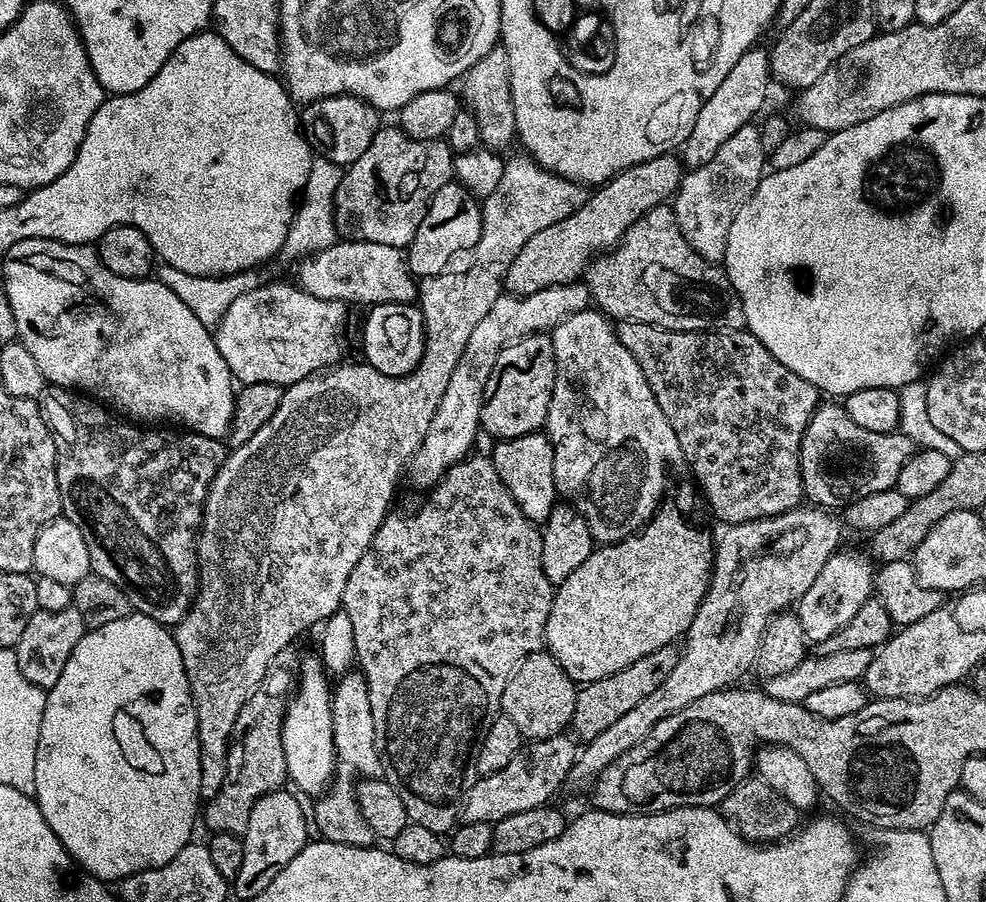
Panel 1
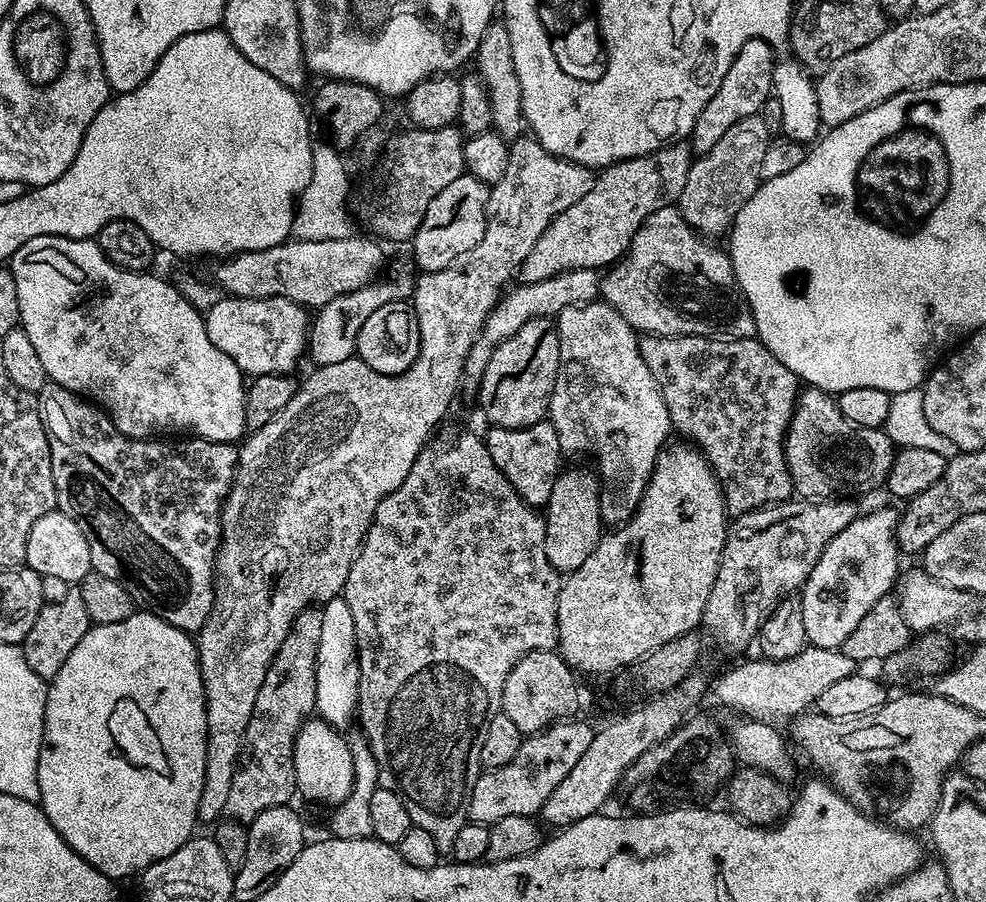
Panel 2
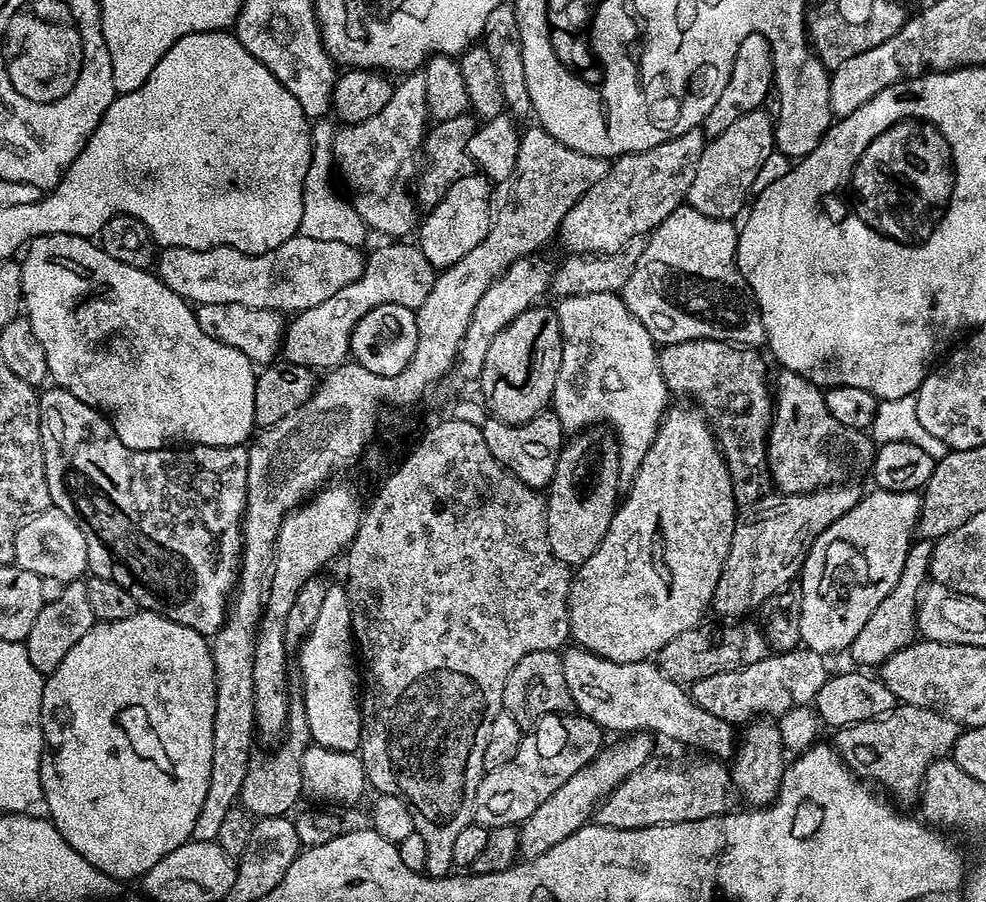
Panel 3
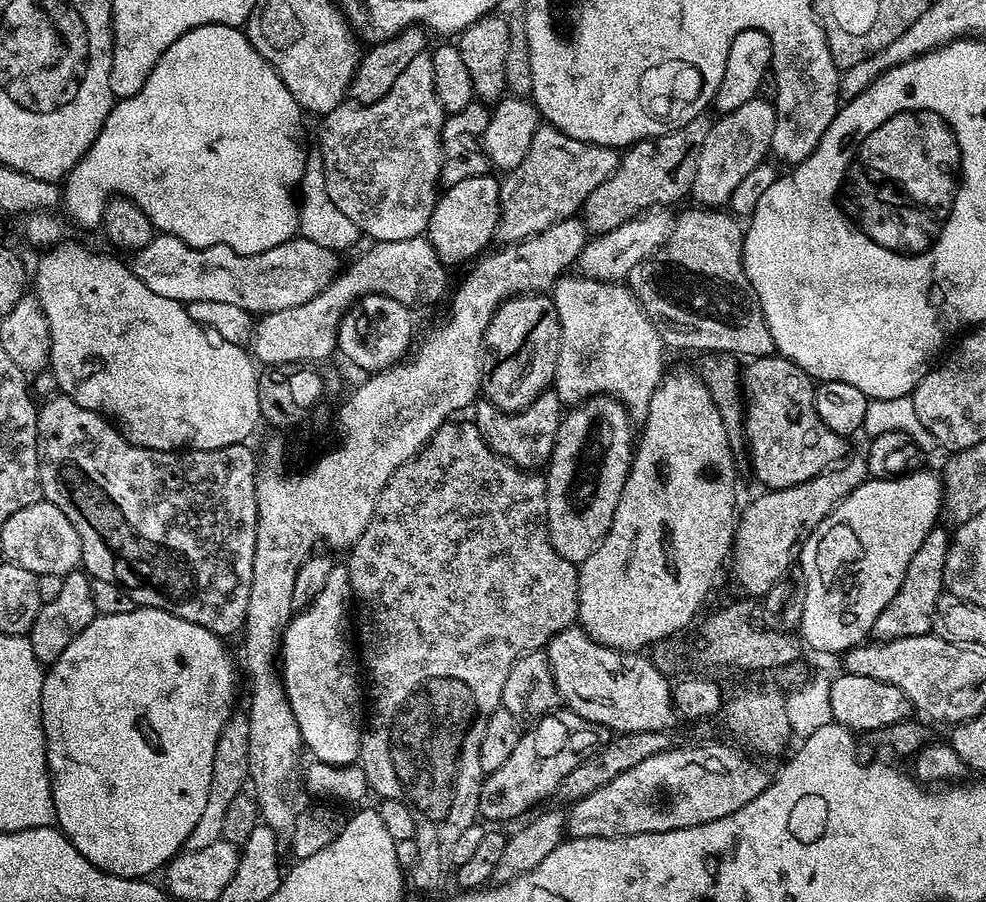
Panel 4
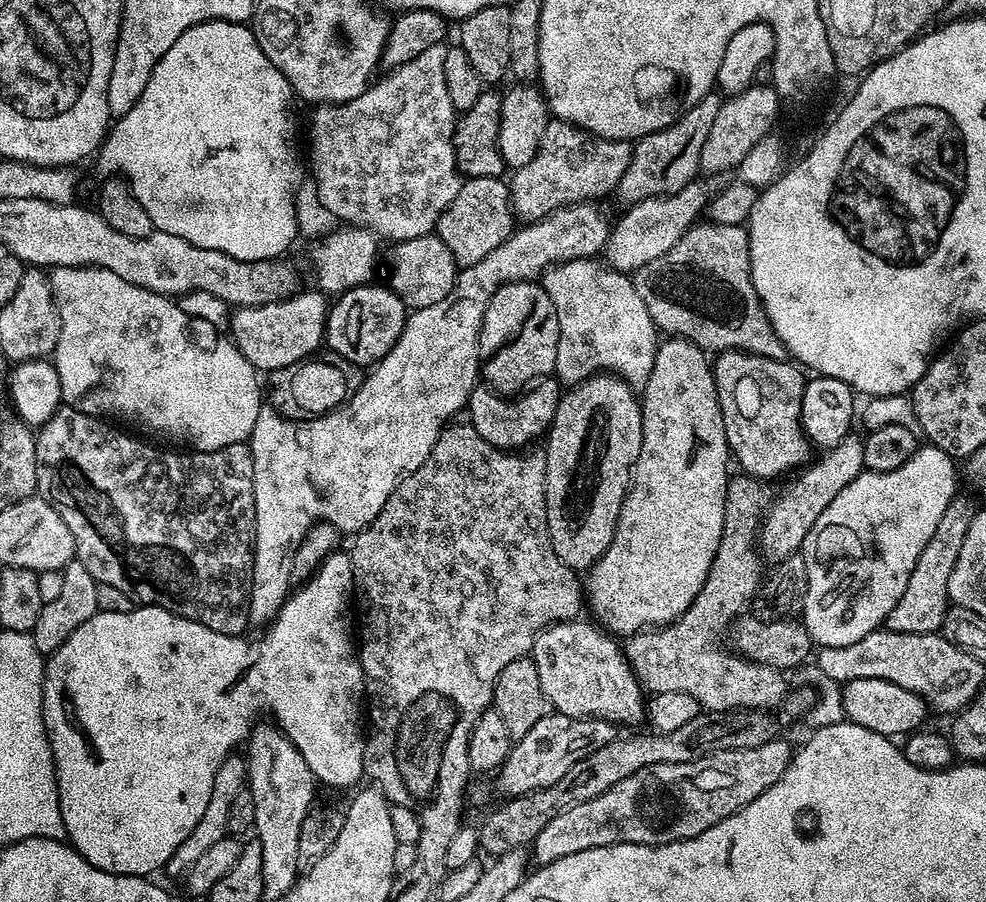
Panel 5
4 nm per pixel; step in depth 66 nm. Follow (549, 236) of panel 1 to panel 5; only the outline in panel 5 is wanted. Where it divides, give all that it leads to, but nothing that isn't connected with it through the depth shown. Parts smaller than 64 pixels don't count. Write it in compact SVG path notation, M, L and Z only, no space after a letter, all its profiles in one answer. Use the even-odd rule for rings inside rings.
M719 95L703 96L669 128L649 136L642 136L635 141L632 161L615 191L615 195L620 196L624 206L637 204L651 196L669 196L697 179L700 172L702 146L706 146L706 138L710 138L710 130L714 127L714 118L718 118L721 103Z

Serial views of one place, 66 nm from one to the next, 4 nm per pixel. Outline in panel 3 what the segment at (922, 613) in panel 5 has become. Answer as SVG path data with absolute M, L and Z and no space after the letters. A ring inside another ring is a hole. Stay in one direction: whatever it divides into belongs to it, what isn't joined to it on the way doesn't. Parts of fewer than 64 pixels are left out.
M917 539L908 547L906 566L902 566L902 574L898 578L894 590L890 590L890 594L886 594L886 598L882 598L882 602L878 602L874 614L870 614L866 626L862 626L862 630L858 630L858 638L854 638L850 649L852 660L856 663L853 665L882 665L886 658L898 654L898 650L910 646L917 639L916 608L920 605L920 594L930 580L932 545L933 541Z

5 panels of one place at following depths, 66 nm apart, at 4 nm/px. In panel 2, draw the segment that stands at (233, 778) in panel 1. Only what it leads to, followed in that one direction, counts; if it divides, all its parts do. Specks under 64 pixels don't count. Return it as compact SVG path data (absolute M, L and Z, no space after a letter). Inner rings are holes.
M319 607L303 608L296 615L296 621L290 626L286 638L282 638L282 646L278 646L276 656L268 666L268 673L258 690L258 698L254 702L252 717L246 726L244 735L246 747L234 774L234 782L230 782L230 796L226 798L224 810L233 820L251 822L255 816L262 814L262 810L288 804L291 796L297 795L294 742L306 717L316 706L316 651L322 642L323 617L323 611Z

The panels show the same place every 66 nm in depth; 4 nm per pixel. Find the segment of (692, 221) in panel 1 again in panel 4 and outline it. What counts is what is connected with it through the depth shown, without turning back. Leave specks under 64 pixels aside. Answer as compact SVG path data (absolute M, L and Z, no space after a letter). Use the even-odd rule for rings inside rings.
M757 98L738 106L738 110L730 110L712 120L710 134L706 134L706 142L702 142L702 150L698 154L698 166L690 193L697 205L712 210L727 205L738 182L742 182L750 170L765 163L767 156L764 155L771 148L773 151L778 136L778 112L772 107L769 101Z

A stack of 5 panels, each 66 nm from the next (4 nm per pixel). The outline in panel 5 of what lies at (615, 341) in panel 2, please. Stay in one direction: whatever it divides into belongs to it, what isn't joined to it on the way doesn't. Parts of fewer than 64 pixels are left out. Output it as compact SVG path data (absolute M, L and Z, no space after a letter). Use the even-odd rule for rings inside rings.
M596 258L568 260L564 264L549 268L544 273L542 287L546 290L546 294L550 294L550 302L554 302L554 310L558 314L560 337L554 376L561 385L583 384L584 381L605 370L633 386L642 386L647 382L654 366L658 329L650 318L646 302L638 298L638 290L631 275L614 270Z

